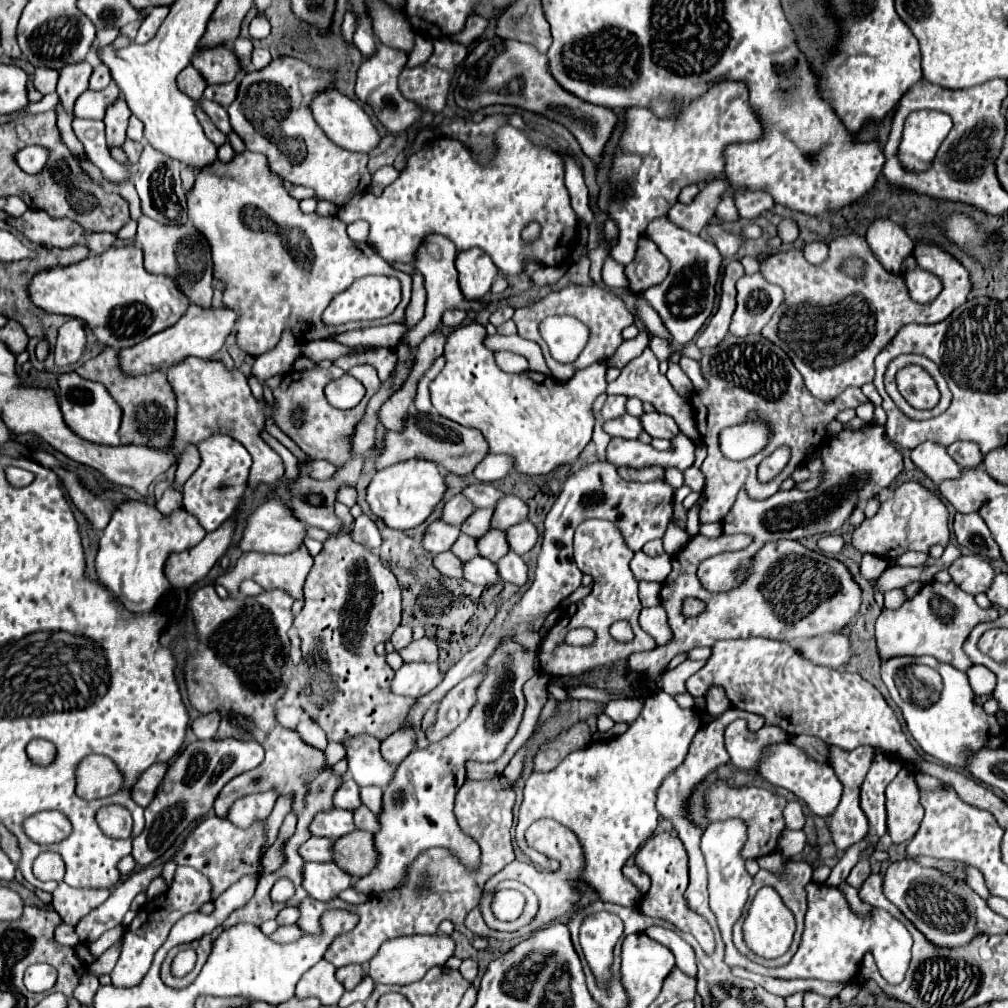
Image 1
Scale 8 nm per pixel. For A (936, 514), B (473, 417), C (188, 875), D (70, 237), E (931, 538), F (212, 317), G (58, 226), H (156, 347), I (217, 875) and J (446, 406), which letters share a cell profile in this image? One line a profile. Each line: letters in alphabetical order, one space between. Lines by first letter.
A E
B J
C
D G
F H
I

